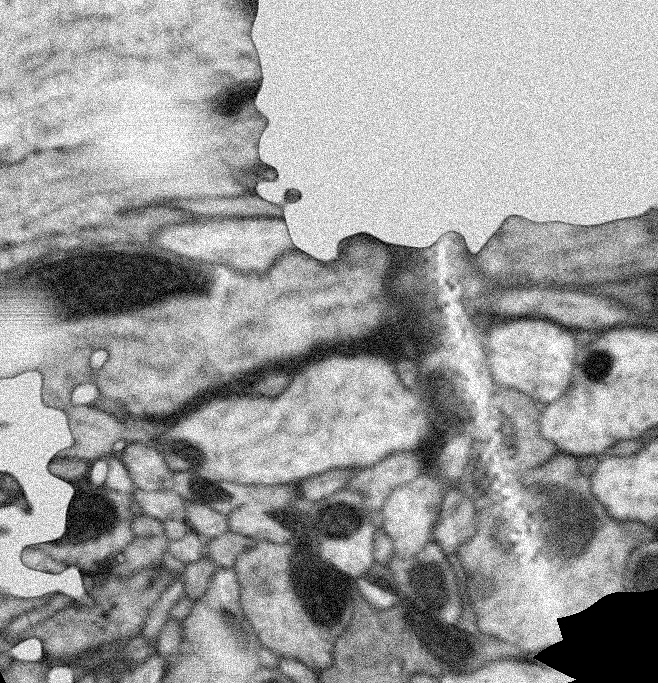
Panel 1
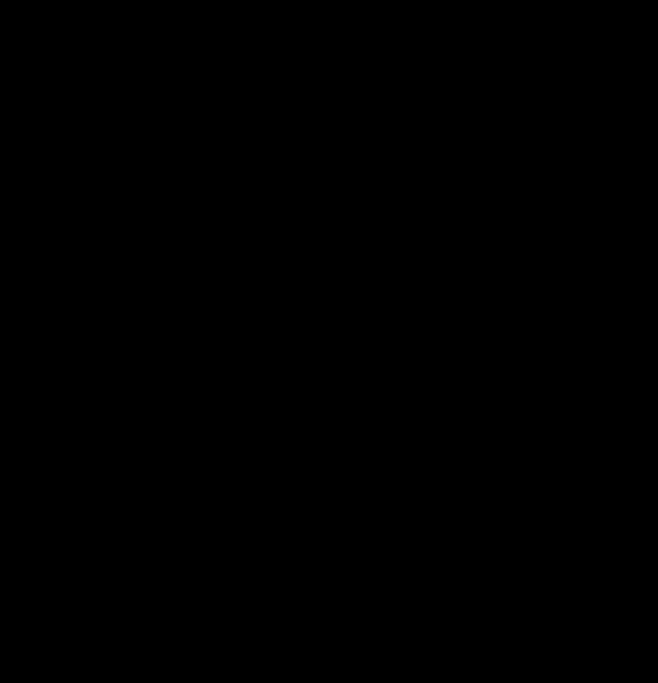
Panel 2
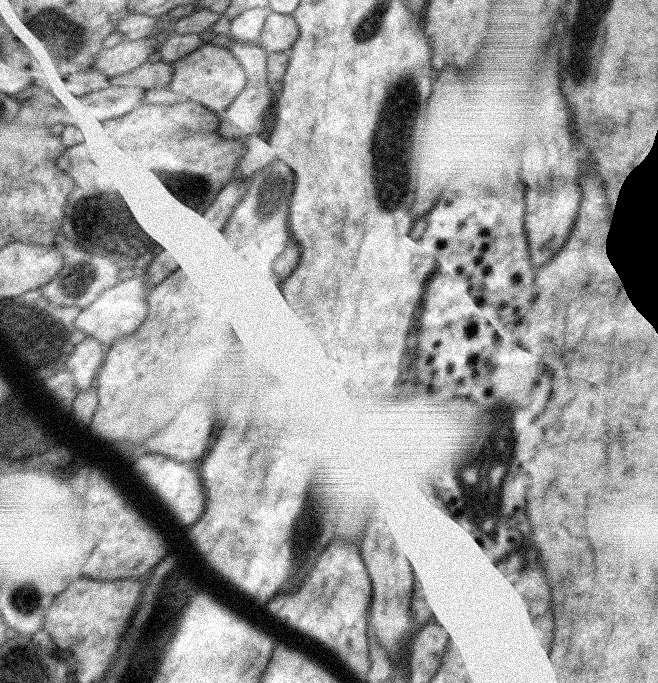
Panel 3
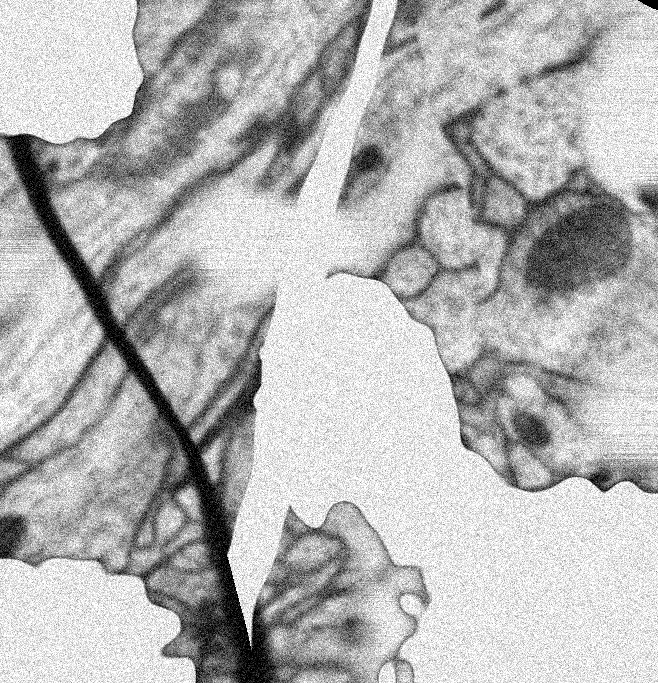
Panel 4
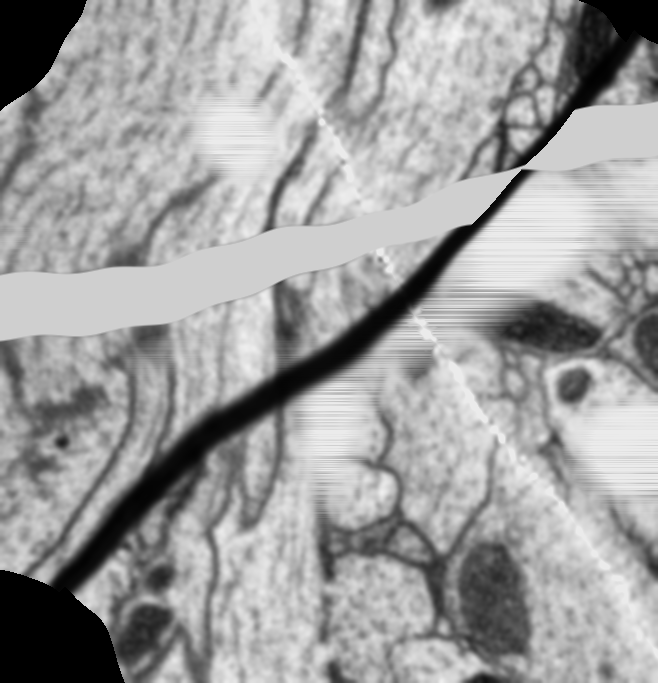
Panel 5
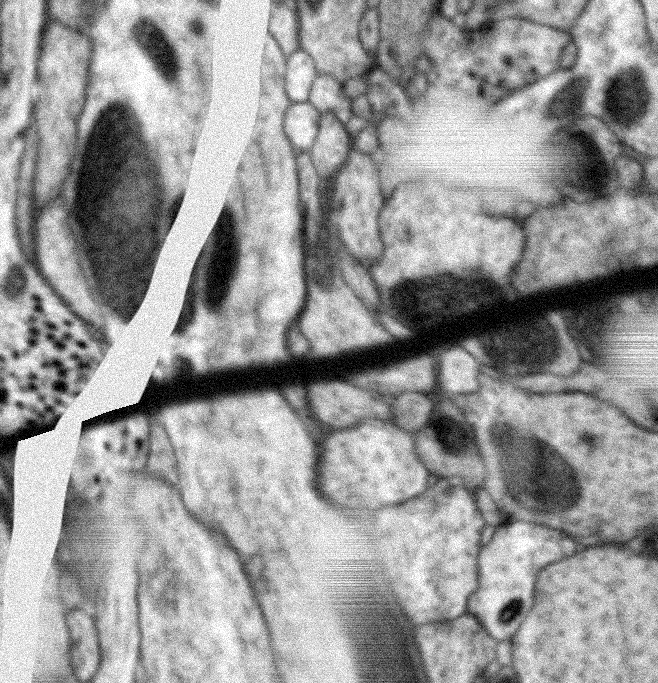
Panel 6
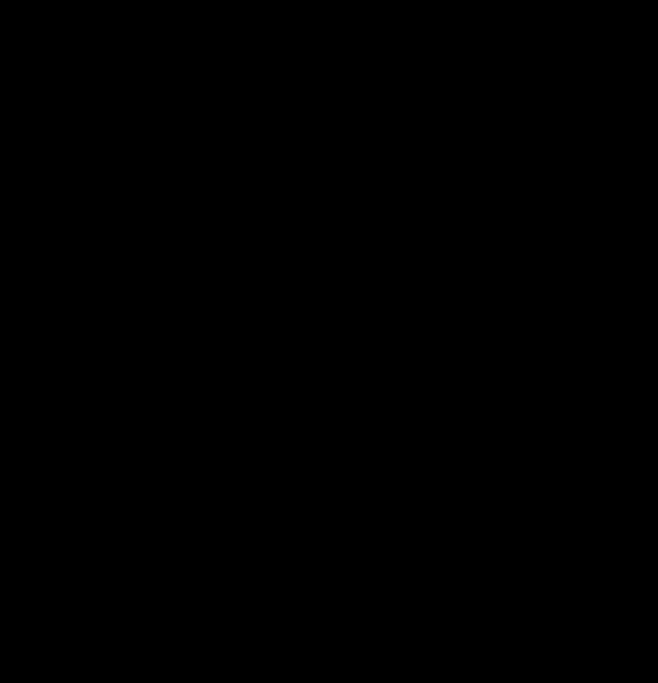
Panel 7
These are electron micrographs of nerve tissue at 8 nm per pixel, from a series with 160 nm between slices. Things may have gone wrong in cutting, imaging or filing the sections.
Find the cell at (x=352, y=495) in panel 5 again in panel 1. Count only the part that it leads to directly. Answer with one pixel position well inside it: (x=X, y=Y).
(x=534, y=356)

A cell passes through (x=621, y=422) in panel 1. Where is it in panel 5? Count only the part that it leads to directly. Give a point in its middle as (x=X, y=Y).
(x=369, y=601)

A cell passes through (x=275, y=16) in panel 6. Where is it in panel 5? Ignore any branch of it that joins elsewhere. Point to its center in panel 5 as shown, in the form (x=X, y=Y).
(x=546, y=64)

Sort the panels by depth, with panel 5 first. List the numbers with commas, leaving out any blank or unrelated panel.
5, 4, 3, 6, 1

